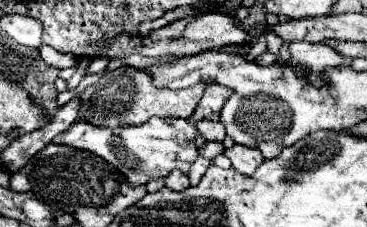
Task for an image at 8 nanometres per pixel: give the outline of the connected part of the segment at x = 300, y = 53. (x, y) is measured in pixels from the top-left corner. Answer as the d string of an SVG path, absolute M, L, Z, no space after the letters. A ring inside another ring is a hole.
M293 41L289 45L289 51L291 51L289 63L291 65L303 65L309 71L309 79L315 85L319 85L319 81L321 81L319 73L325 67L341 65L341 55L327 45L309 45L303 41Z

